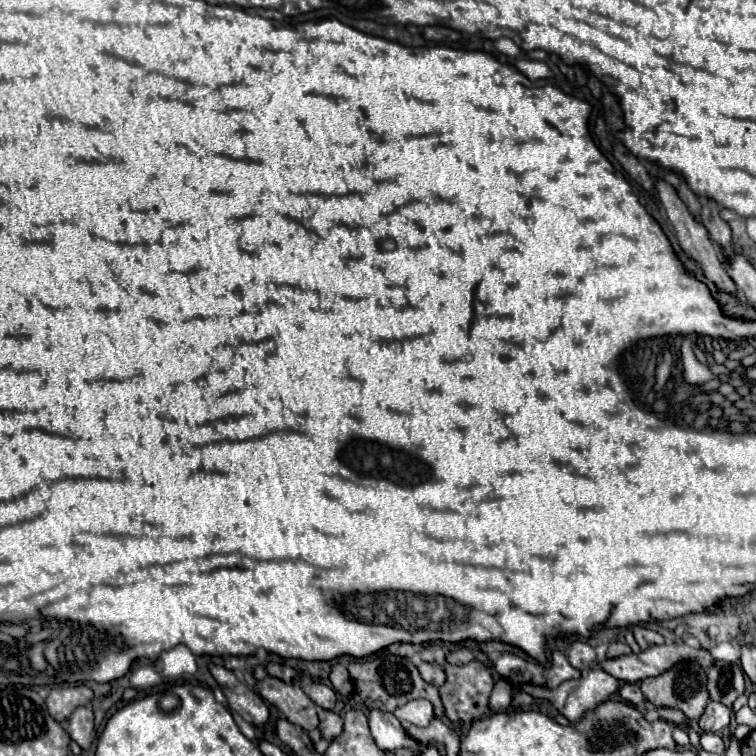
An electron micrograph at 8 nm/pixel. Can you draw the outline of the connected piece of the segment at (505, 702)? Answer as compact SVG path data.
M498 680L494 686L494 692L490 696L490 708L492 710L507 710L512 704L512 686L506 680Z

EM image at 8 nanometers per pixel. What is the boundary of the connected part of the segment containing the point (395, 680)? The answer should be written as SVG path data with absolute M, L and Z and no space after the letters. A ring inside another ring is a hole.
M378 652L378 654L372 654L368 658L352 660L350 666L348 666L348 672L350 672L352 680L354 680L358 696L364 700L364 704L368 708L394 712L398 706L404 706L410 700L426 698L426 700L430 700L434 704L436 718L446 720L438 688L428 684L428 682L424 682L420 672L418 672L418 668L408 658L402 658L402 656L396 656L396 654L388 654L388 652Z

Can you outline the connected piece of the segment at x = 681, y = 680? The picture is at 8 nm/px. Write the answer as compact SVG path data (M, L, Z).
M684 660L676 666L672 666L668 672L660 674L660 676L650 676L648 680L642 680L640 688L652 704L656 704L658 708L662 708L662 706L678 708L678 710L684 712L684 716L688 720L700 718L706 704L708 704L708 700L710 700L708 690L706 690L706 668L696 664L694 660Z

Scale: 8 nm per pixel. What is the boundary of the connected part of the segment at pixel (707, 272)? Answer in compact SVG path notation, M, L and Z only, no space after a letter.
M656 182L656 192L658 192L658 198L660 198L660 204L664 206L664 210L666 210L668 218L670 218L670 222L672 222L674 230L676 230L678 242L680 242L680 246L684 248L686 256L688 256L688 258L692 258L692 260L702 268L704 276L706 276L710 282L714 282L714 286L716 286L720 292L736 294L736 290L738 290L738 288L736 288L736 284L732 282L732 278L726 274L726 270L722 268L722 264L720 264L720 260L718 260L716 246L714 246L714 242L710 240L708 230L706 230L700 222L696 222L696 220L694 220L694 216L688 212L686 204L678 198L676 190L674 190L670 184L666 184L666 182Z

